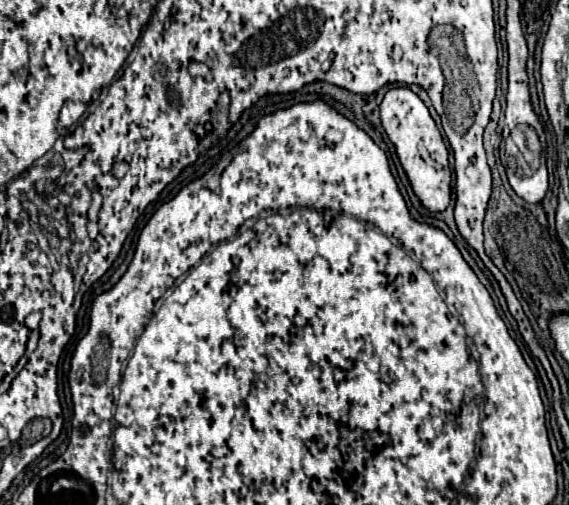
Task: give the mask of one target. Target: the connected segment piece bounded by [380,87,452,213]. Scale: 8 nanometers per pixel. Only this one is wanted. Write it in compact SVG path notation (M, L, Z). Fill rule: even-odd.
M408 87L390 89L380 105L382 127L388 139L394 143L398 159L408 175L408 181L420 199L422 207L430 213L444 211L452 201L452 171L448 163L448 149L442 133L438 131L428 107Z

